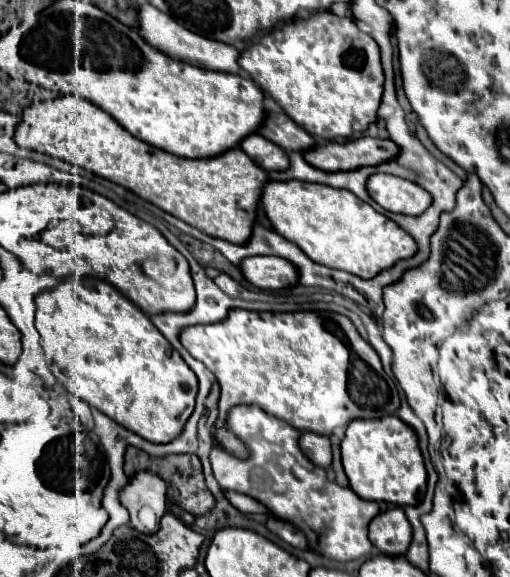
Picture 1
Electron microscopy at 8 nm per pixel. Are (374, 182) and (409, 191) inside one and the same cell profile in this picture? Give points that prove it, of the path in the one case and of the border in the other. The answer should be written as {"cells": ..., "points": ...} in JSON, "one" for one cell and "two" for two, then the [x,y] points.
{"cells":"one","points":[[393,186],[410,189]]}

